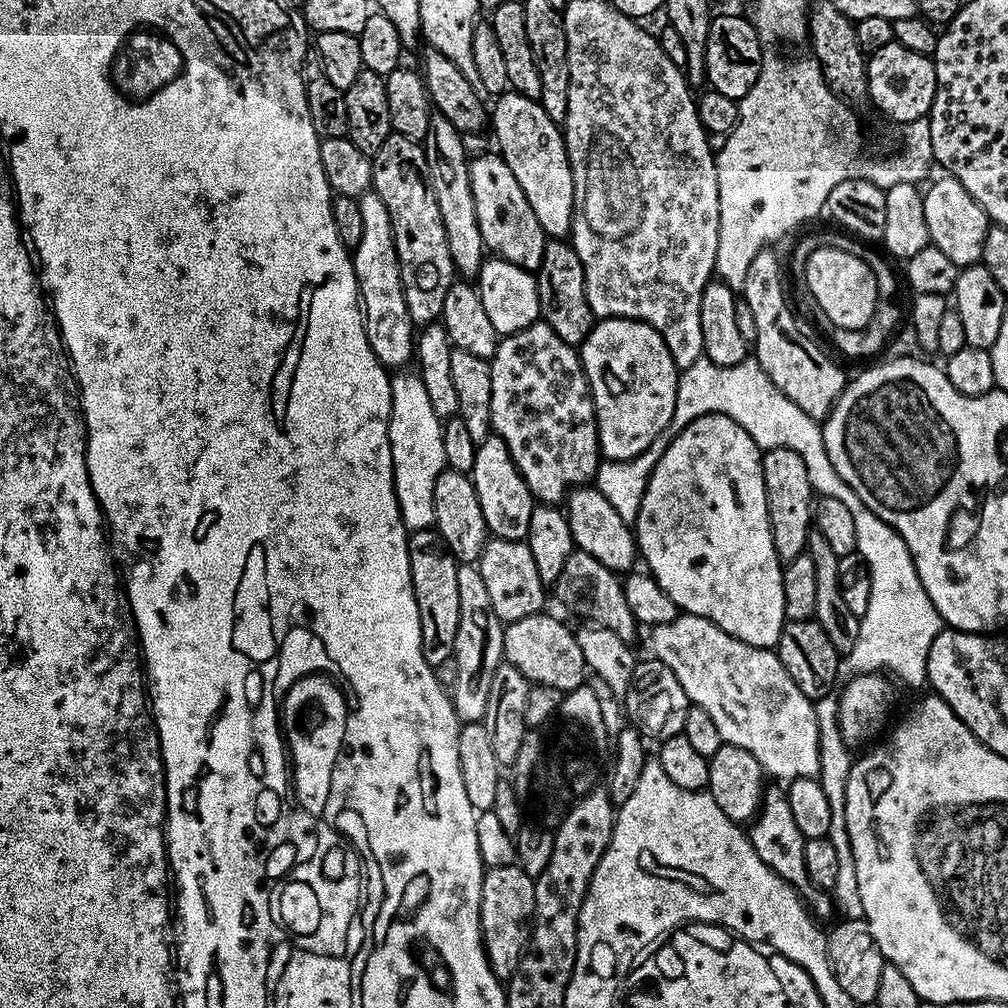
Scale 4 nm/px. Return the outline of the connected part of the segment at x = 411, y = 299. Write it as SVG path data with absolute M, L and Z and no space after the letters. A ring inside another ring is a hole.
M397 132L390 133L372 157L371 191L386 202L386 210L390 214L400 263L400 281L412 323L416 326L435 324L440 320L442 302L446 302L446 290L450 290L452 285L454 269L450 246L446 246L442 214L428 181L423 143Z

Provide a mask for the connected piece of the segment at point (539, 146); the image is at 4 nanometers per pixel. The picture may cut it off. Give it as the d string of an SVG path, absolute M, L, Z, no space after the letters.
M507 91L495 101L496 109L490 112L490 132L496 135L498 152L503 156L511 173L522 186L530 209L538 218L548 238L564 238L572 230L574 210L574 178L564 145L561 125L556 124L542 110L539 100L531 100L521 92Z

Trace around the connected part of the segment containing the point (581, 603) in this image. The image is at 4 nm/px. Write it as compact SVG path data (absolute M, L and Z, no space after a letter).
M574 550L570 558L566 558L566 566L562 566L562 574L558 574L554 585L556 596L568 608L573 608L580 616L589 616L593 625L608 628L618 638L629 642L635 641L638 623L626 602L624 585L621 577L610 571L598 558L590 558L590 554Z

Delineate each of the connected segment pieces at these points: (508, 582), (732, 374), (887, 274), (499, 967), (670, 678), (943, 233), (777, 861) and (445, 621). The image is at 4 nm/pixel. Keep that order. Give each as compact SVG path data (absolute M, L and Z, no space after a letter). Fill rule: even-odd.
M489 539L480 555L478 567L482 574L482 582L486 582L486 590L490 594L490 606L502 622L532 616L545 607L543 604L546 585L538 578L534 554L530 554L525 541Z
M701 358L695 360L688 368L683 369L676 377L674 414L662 430L662 434L658 434L658 438L654 438L654 442L650 442L650 446L634 458L629 460L601 459L600 464L596 467L594 486L600 491L602 498L606 498L606 502L610 502L610 506L614 506L614 510L618 513L618 518L622 518L622 522L626 522L629 526L635 525L638 510L642 504L642 494L646 490L646 486L650 482L650 474L654 470L654 466L658 466L658 458L662 458L666 446L670 446L672 439L687 424L694 422L700 416L715 412L734 418L734 422L738 422L738 426L742 426L746 430L746 434L750 434L750 438L754 438L754 442L761 450L789 448L797 452L801 456L802 462L806 462L806 474L810 474L810 486L813 493L817 497L838 498L838 502L843 502L850 509L851 516L854 517L854 531L858 537L856 551L862 554L862 558L866 558L866 562L870 566L872 589L870 590L870 606L866 606L866 614L860 617L858 642L854 642L854 650L843 653L840 661L840 676L851 678L857 674L891 673L897 681L900 679L902 683L909 684L912 688L925 687L928 679L930 642L934 642L934 638L940 633L942 621L934 602L930 602L930 598L918 578L918 570L914 566L914 558L910 554L906 542L889 524L882 522L882 518L878 518L878 514L871 512L866 506L866 502L862 502L862 498L858 498L858 494L854 494L854 490L850 490L850 486L846 486L846 482L842 482L842 478L838 478L838 470L834 470L834 466L830 462L830 454L826 454L823 427L817 421L812 420L810 414L798 410L798 406L794 406L794 402L790 402L790 398L786 398L776 389L774 382L770 382L770 378L760 369L760 364L755 358L743 360L734 366L718 366L706 358Z
M835 230L836 232L824 232L820 236L819 243L821 245L830 247L830 248L841 248L842 250L846 250L850 254L854 254L854 258L862 258L862 262L866 262L866 266L870 266L870 270L874 274L874 282L878 286L878 294L880 295L878 299L876 299L876 309L874 310L874 314L870 314L870 322L866 322L866 326L862 326L858 330L846 330L845 328L832 328L830 334L832 334L832 344L837 348L838 351L841 352L844 356L849 356L852 360L860 360L863 356L876 356L885 351L888 346L889 340L892 339L894 333L896 333L896 329L900 327L902 323L902 317L900 317L900 308L895 304L892 299L896 296L896 276L892 273L892 268L887 264L889 261L885 259L883 255L879 251L875 252L875 247L869 246L863 239L857 238L851 234L845 234L843 231Z
M519 864L498 866L487 869L482 882L482 898L480 899L480 938L484 941L484 953L488 959L490 970L501 982L507 982L515 976L520 968L520 959L524 957L530 944L532 926L536 914L536 881Z
M655 658L641 659L634 666L634 674L630 674L626 694L622 697L622 712L625 717L628 715L632 719L629 720L631 727L640 731L641 736L649 741L663 742L681 735L689 706L686 690L682 690L682 682L674 678L674 670L670 670L670 666Z
M947 174L941 177L922 192L928 239L931 247L942 250L942 254L946 254L946 258L950 258L957 269L969 268L972 264L980 263L982 242L986 242L990 221L982 206L978 206L978 202L966 194L966 186L962 186L962 182Z
M769 787L760 801L760 810L754 817L754 823L747 829L746 835L752 841L754 850L774 874L778 874L791 888L795 888L806 901L813 917L828 916L834 912L834 900L827 891L813 886L811 878L806 874L806 858L804 857L804 835L794 823L794 814L790 810L788 793L783 787Z
M435 527L412 532L408 538L410 558L410 578L414 586L414 598L418 602L418 618L422 634L422 658L435 670L446 662L446 658L456 655L454 638L458 638L458 570L460 564L456 556L446 546L442 534Z

